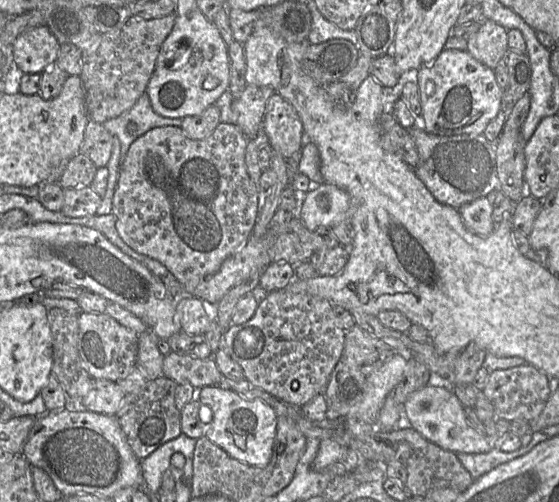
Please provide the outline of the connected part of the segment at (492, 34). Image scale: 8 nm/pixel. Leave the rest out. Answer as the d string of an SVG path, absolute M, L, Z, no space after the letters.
M482 19L479 29L467 39L466 50L480 63L495 69L508 47L507 29Z

